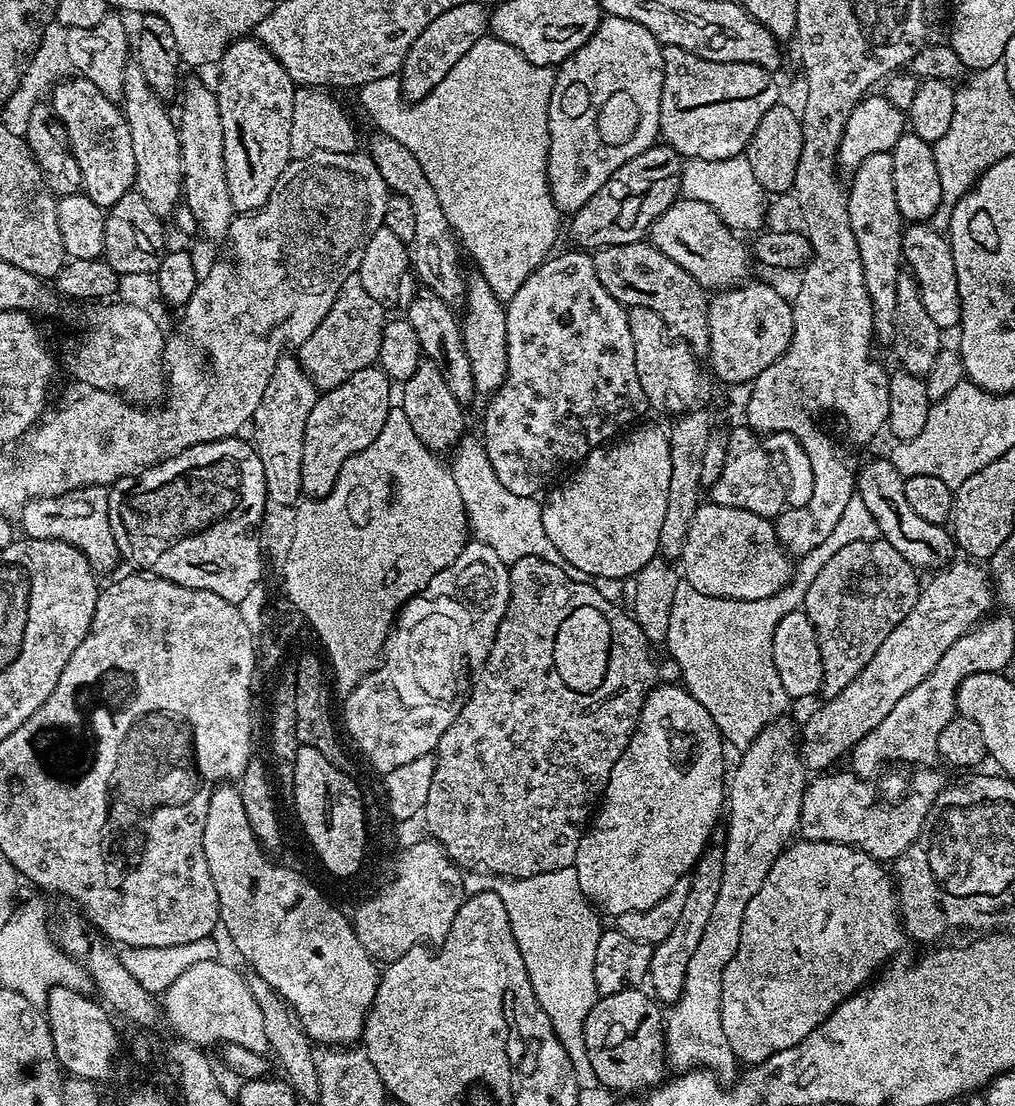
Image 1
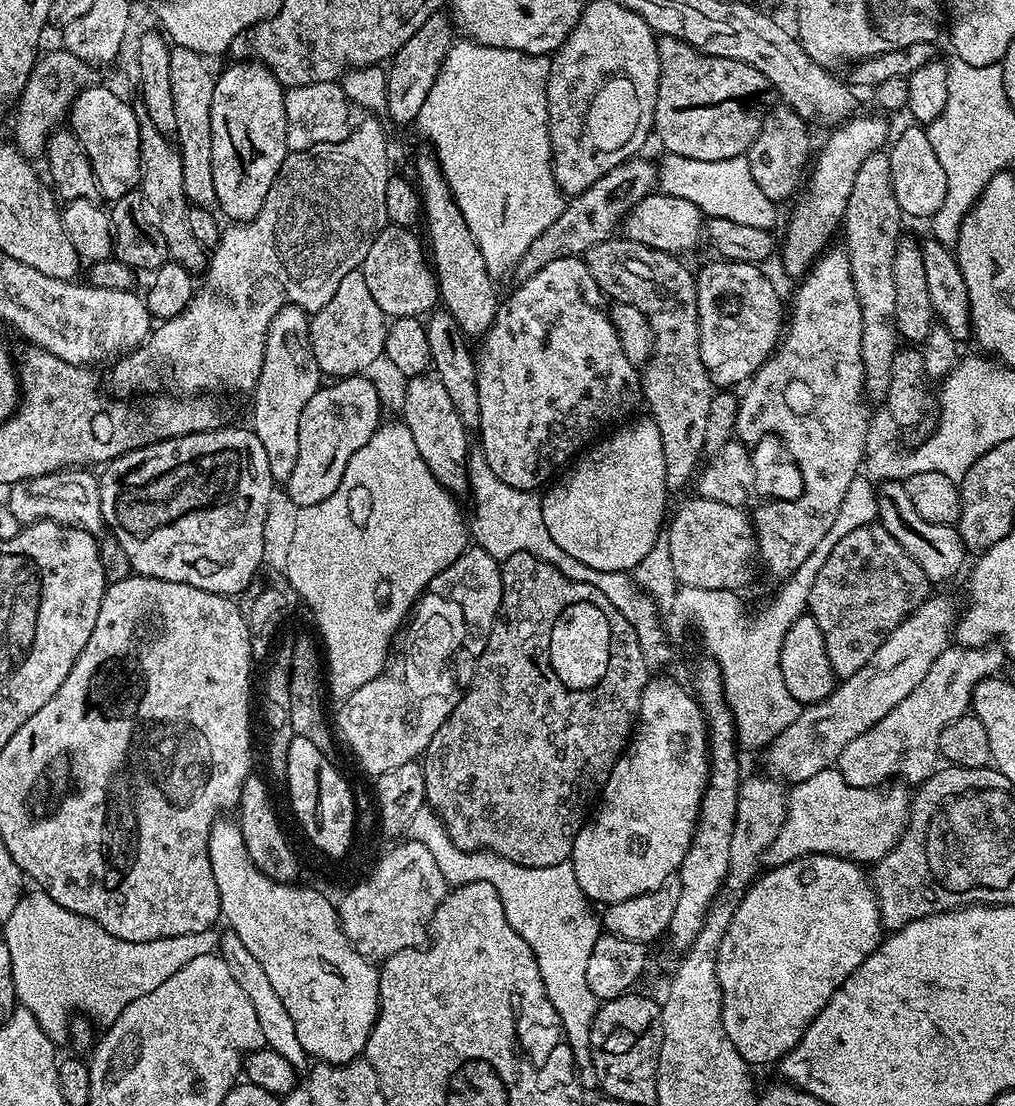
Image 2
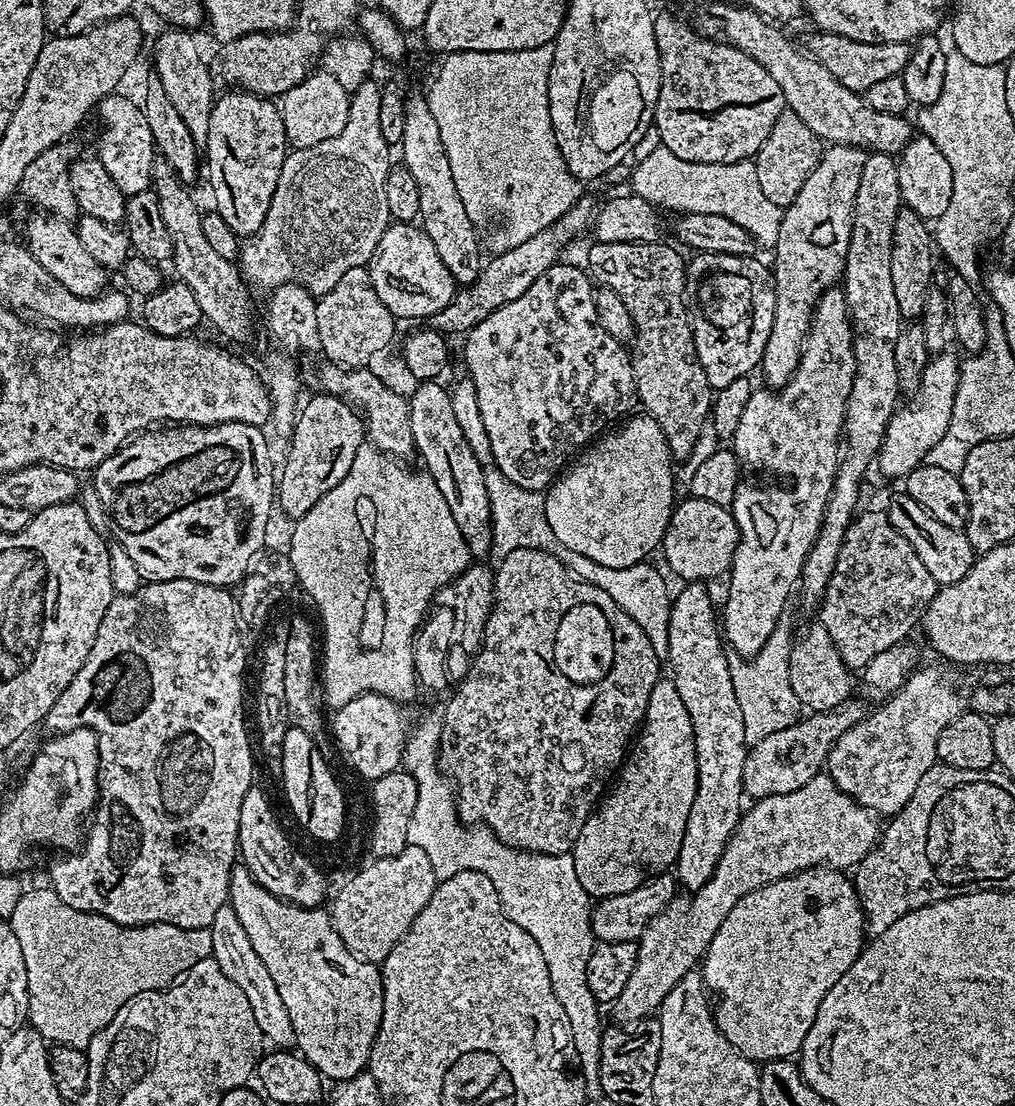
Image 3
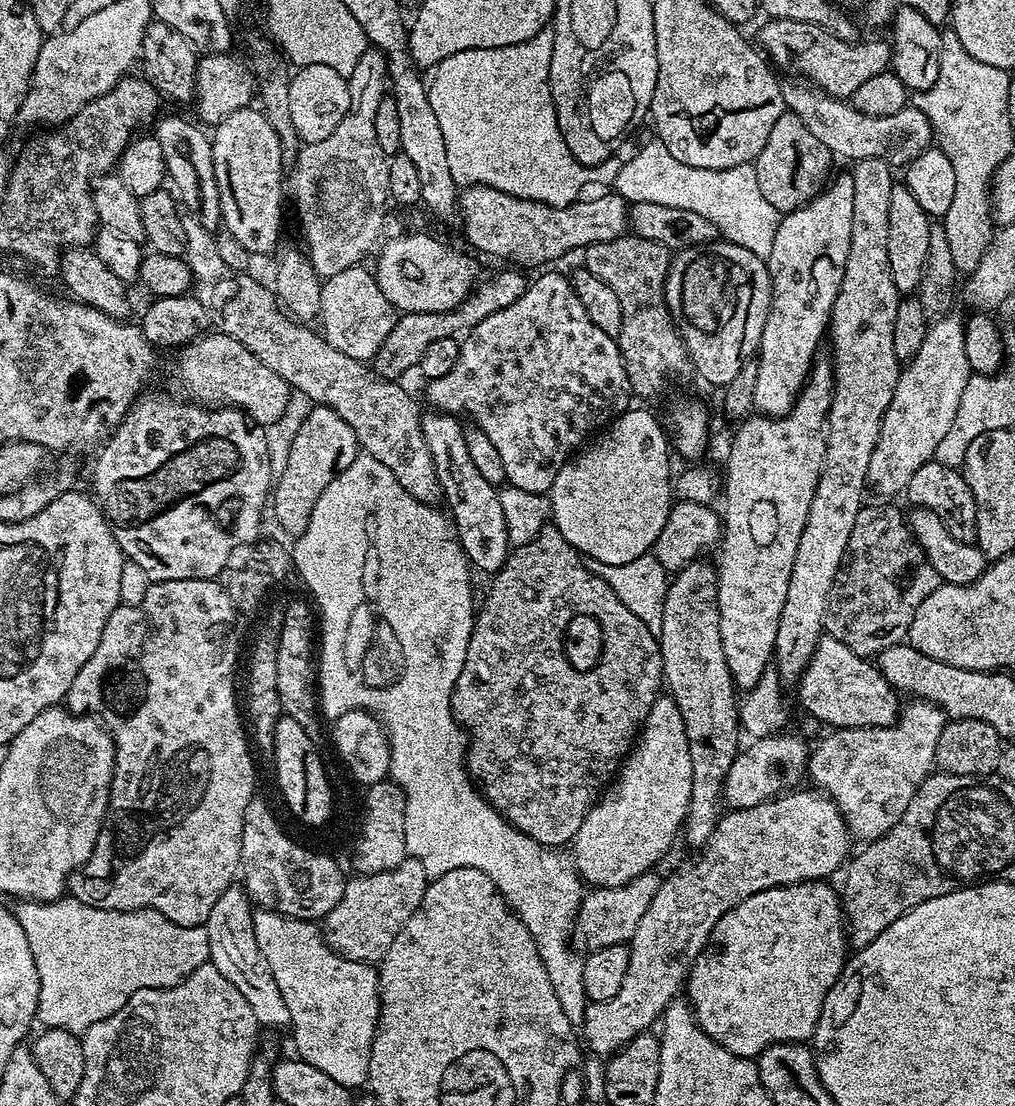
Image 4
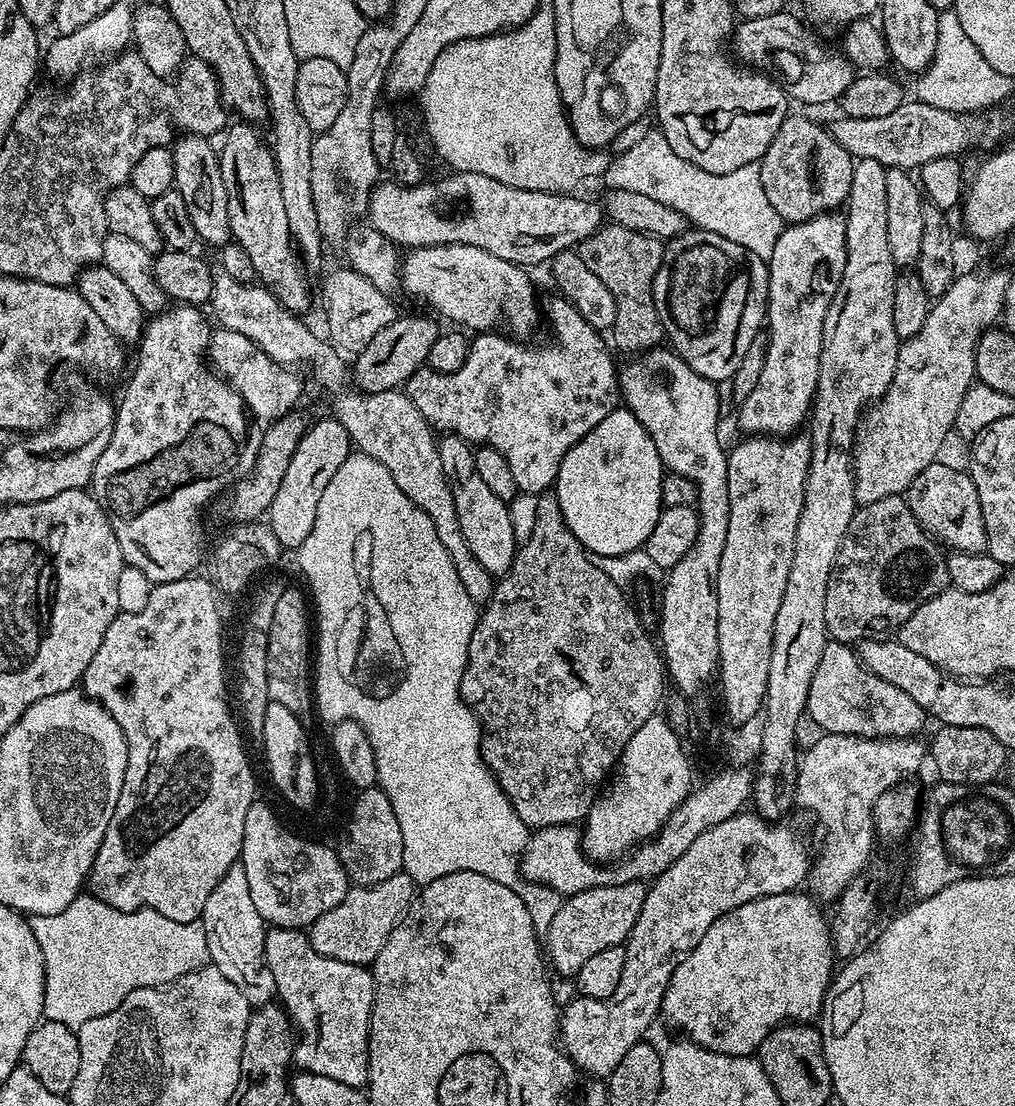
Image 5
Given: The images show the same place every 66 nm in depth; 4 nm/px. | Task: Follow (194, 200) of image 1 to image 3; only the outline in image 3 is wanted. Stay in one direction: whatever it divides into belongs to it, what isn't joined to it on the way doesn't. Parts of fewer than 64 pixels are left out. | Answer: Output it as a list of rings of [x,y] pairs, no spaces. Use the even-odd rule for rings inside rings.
[[[168,30],[156,40],[156,45],[150,51],[151,63],[154,65],[155,79],[162,82],[162,90],[170,102],[178,110],[182,122],[186,122],[194,142],[201,146],[207,145],[210,134],[210,114],[214,103],[212,84],[214,77],[209,61],[204,61],[200,53],[200,44],[195,40],[193,33],[188,30]]]

